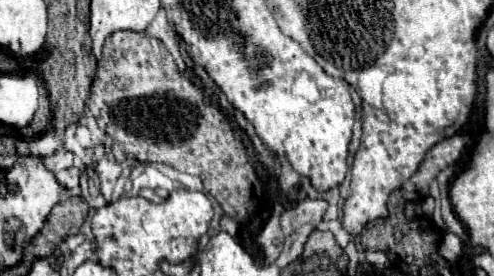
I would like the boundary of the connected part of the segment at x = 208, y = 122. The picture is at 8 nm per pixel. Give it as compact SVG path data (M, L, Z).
M134 31L112 33L104 43L104 55L98 63L98 73L92 83L86 107L102 127L106 125L106 129L110 129L112 139L120 143L126 157L136 157L138 161L160 161L190 175L198 173L204 189L222 205L224 213L234 221L246 217L246 201L250 201L254 193L264 192L244 144L234 136L224 113L218 107L206 103L202 91L180 75L172 55L158 39Z

